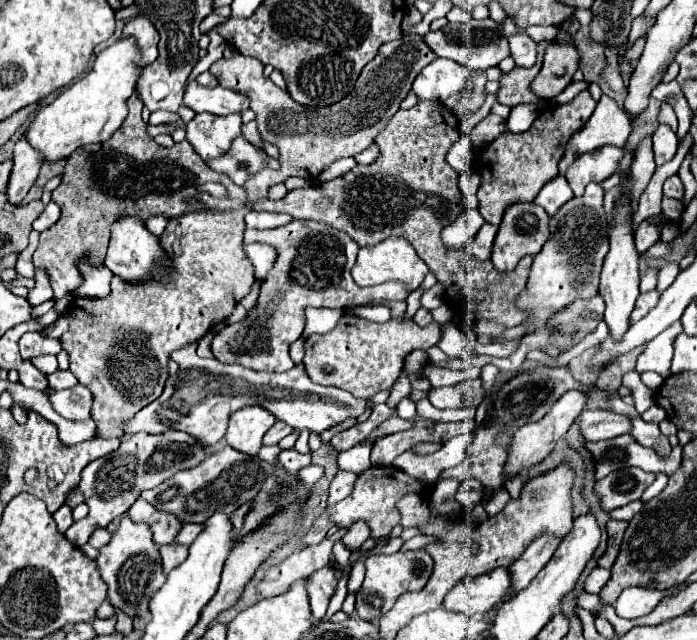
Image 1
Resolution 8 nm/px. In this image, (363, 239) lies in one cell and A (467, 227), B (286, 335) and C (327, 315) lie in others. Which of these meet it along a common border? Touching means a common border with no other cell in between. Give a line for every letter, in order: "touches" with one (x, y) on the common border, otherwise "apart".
A: touches (447, 226)
B: touches (331, 226)
C: apart

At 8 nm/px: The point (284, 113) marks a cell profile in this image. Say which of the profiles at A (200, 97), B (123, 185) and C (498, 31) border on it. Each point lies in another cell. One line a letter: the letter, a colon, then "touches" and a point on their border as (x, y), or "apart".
A: touches (237, 92)
B: touches (245, 193)
C: touches (429, 47)

